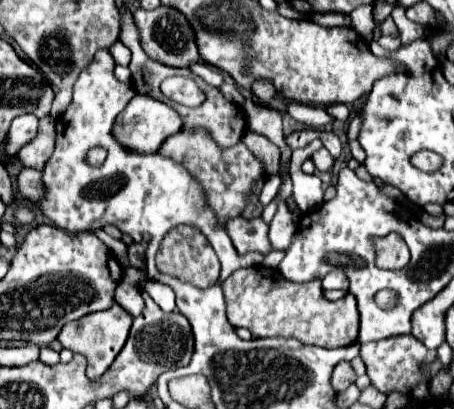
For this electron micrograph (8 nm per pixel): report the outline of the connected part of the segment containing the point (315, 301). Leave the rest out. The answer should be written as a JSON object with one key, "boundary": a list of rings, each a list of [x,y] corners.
{"boundary":[[[250,266],[250,268],[240,268],[236,270],[230,278],[222,282],[224,296],[228,298],[228,320],[234,328],[242,326],[252,332],[252,336],[280,336],[280,338],[296,338],[302,344],[314,344],[314,346],[324,346],[324,348],[340,348],[354,344],[358,340],[358,308],[356,308],[356,298],[348,292],[344,298],[330,302],[322,294],[322,284],[320,280],[312,280],[306,284],[294,284],[288,282],[276,268],[266,268],[266,266]]]}

